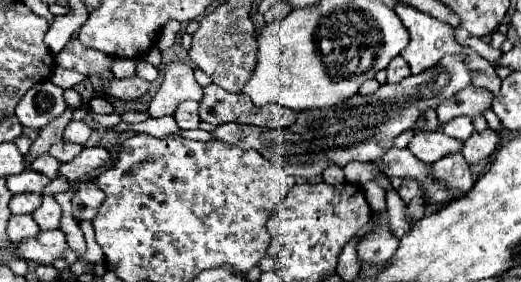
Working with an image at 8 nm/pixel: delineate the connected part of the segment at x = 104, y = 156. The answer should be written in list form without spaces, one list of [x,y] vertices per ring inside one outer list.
[[[84,148],[72,162],[60,166],[58,176],[64,176],[68,182],[78,182],[86,178],[92,170],[110,164],[110,152],[104,148]]]

